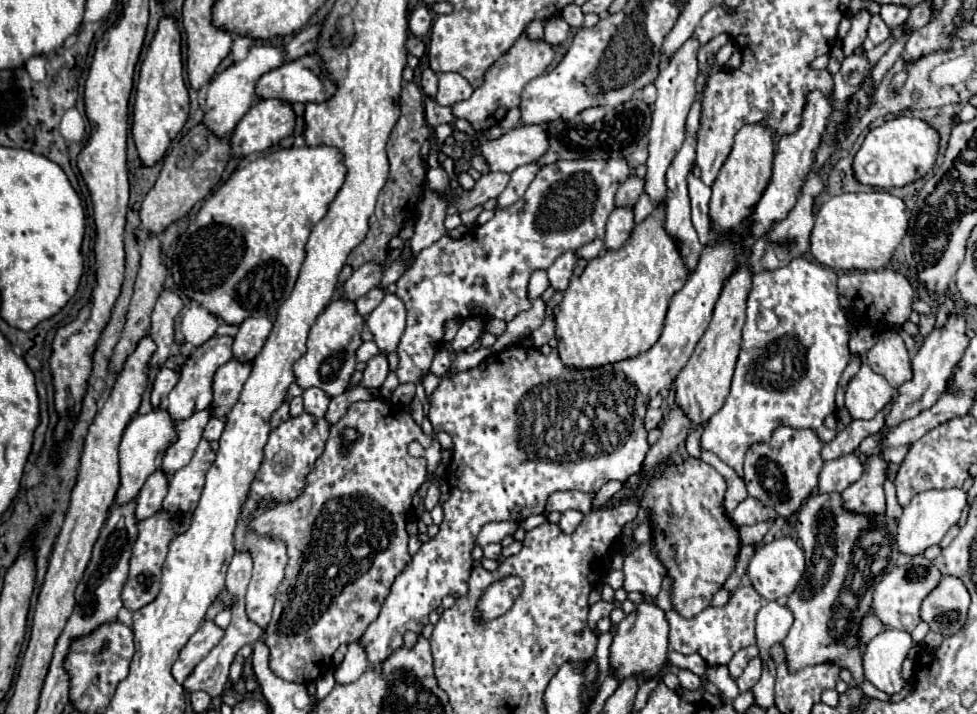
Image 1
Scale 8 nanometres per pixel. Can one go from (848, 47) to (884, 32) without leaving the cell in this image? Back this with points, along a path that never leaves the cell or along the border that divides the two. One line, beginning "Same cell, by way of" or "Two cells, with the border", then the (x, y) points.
Two cells, with the border (861, 50), (863, 42), (867, 37), (867, 30), (872, 15)

